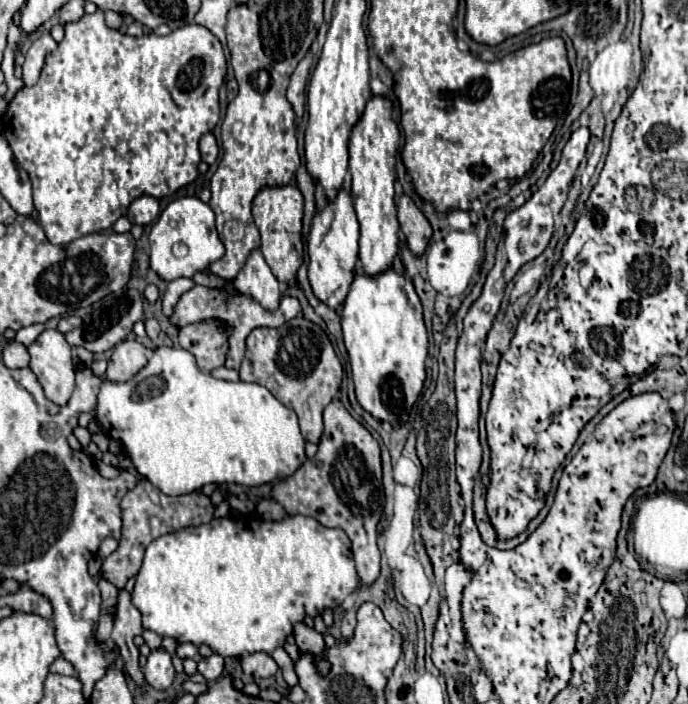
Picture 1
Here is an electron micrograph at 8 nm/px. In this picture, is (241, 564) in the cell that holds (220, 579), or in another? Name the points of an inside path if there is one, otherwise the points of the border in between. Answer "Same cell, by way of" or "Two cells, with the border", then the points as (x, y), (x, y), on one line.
Same cell, by way of (232, 575)

